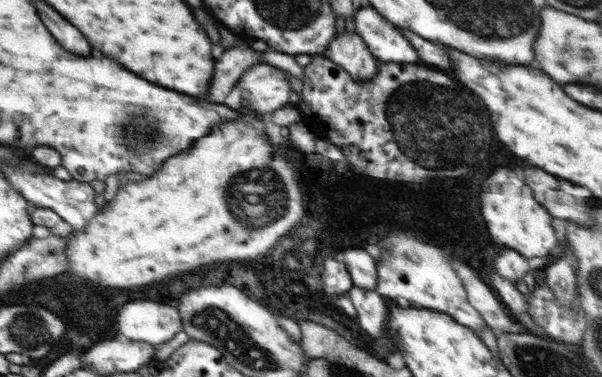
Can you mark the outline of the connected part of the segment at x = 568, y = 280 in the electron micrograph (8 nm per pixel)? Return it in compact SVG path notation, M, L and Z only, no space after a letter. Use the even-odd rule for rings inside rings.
M568 246L563 247L563 252L555 262L545 265L546 281L558 300L572 307L572 299L576 297L576 255Z

